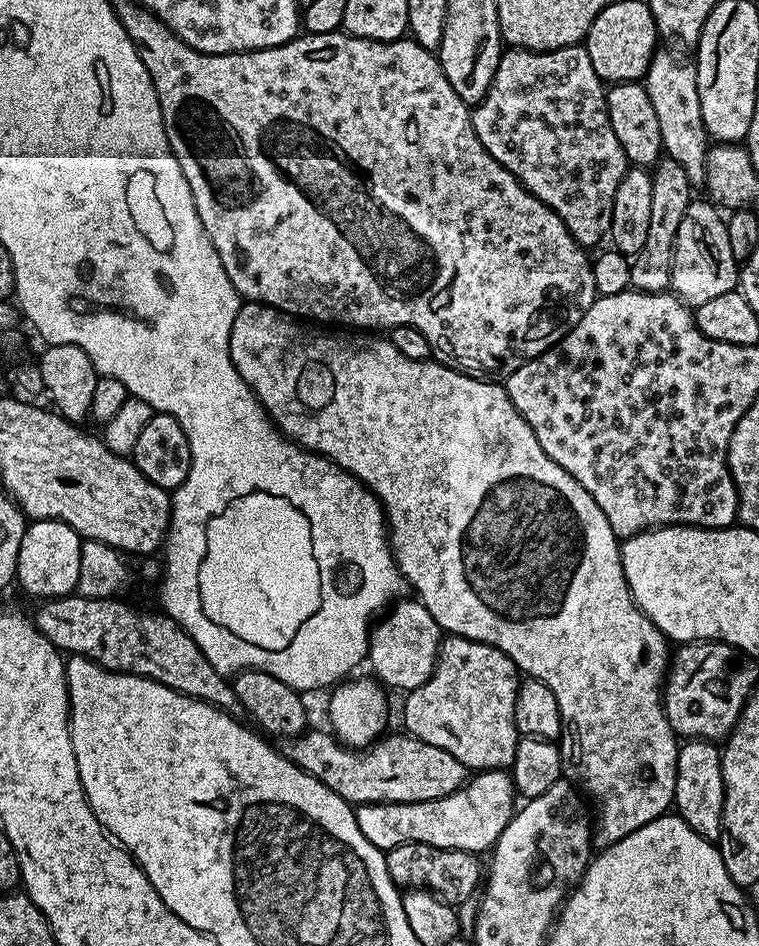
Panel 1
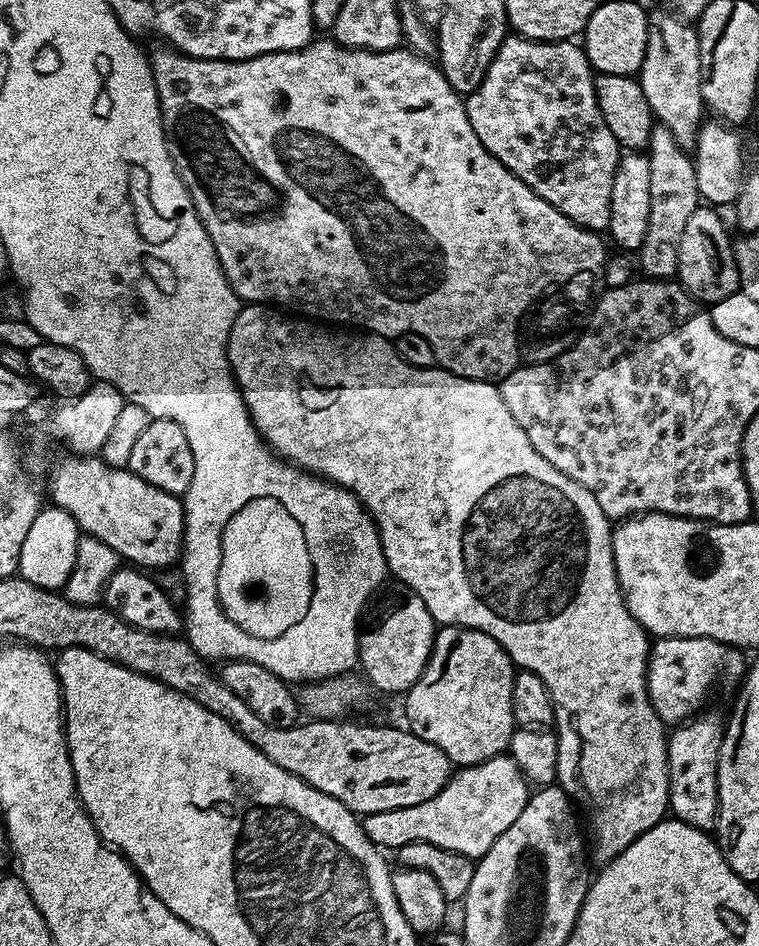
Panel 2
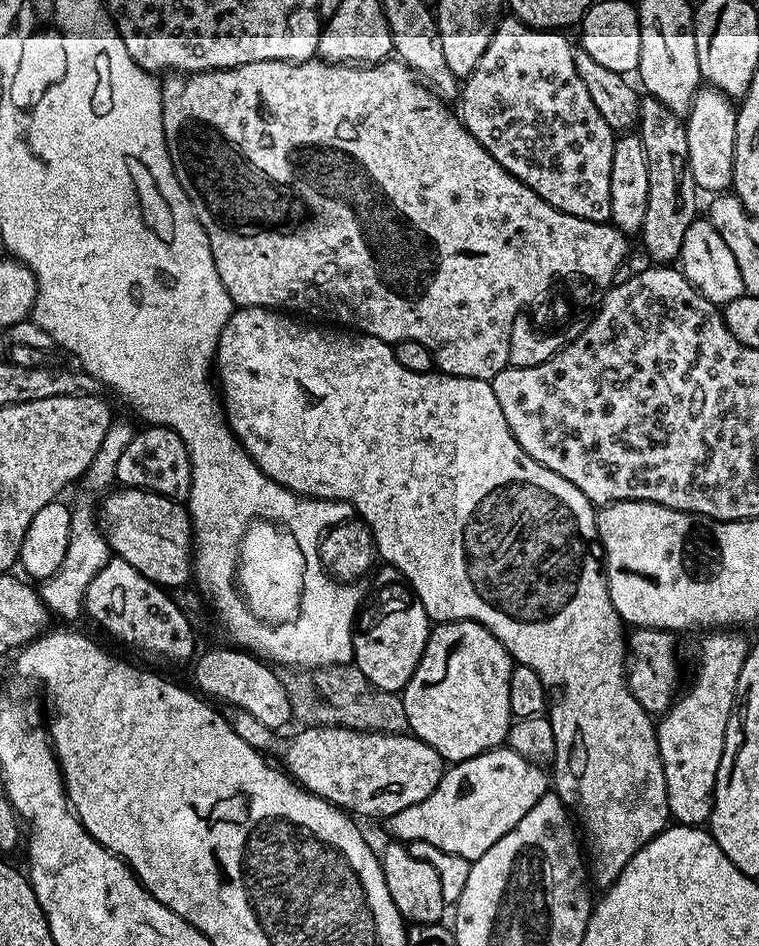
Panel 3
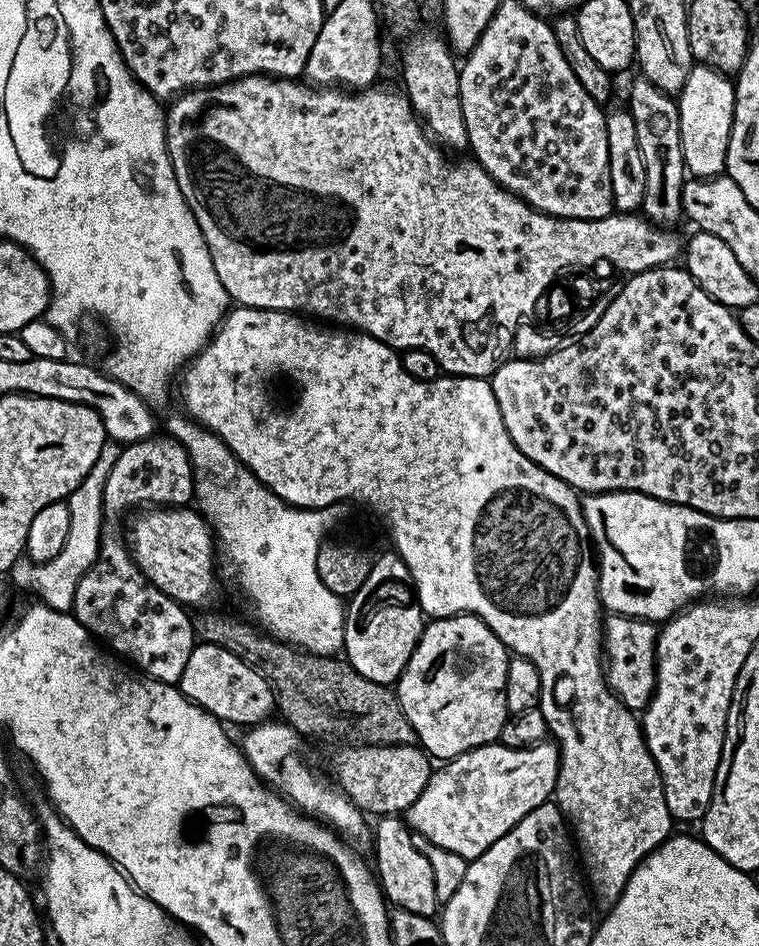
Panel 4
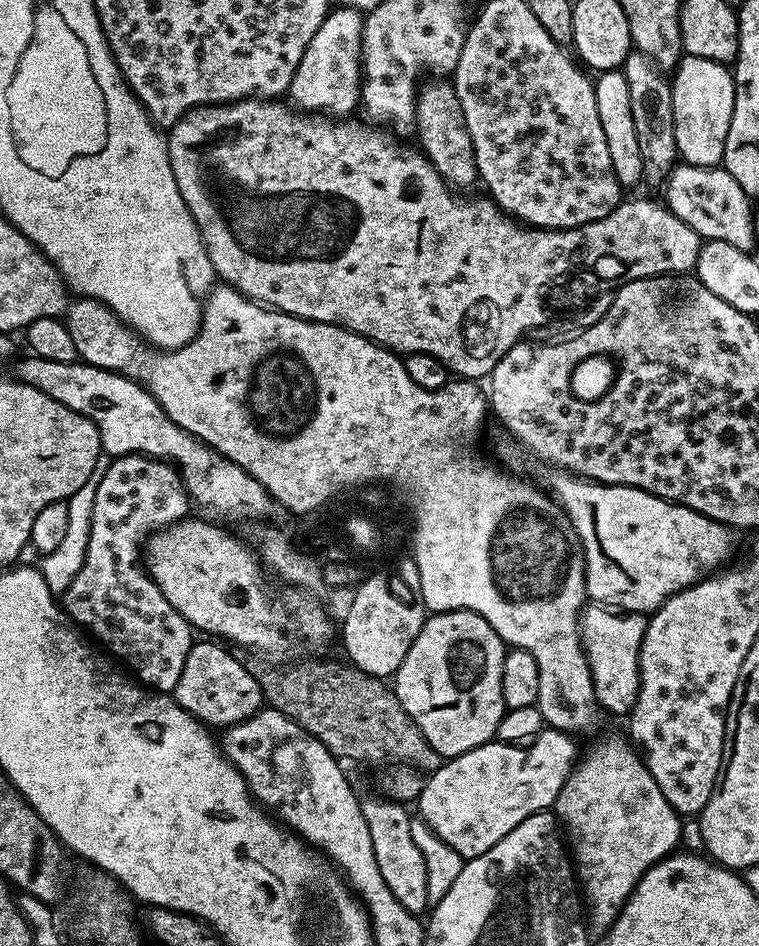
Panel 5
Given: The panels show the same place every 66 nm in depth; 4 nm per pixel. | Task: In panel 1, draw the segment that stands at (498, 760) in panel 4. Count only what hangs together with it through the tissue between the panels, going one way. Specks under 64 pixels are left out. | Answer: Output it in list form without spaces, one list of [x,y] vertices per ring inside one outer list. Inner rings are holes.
[[[484,770],[449,796],[413,804],[362,804],[355,809],[355,814],[358,830],[381,850],[403,844],[429,844],[435,848],[481,854],[495,845],[502,830],[511,822],[515,800],[518,800],[517,788],[507,771]]]

